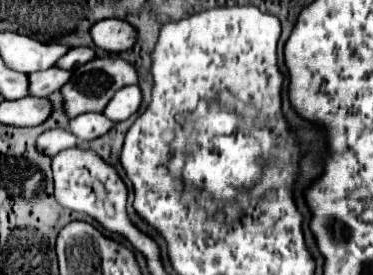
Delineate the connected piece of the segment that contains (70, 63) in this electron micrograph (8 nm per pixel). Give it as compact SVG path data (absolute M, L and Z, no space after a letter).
M71 48L59 62L57 62L57 68L67 68L67 70L71 70L71 68L77 68L77 66L81 66L81 64L85 64L85 62L89 62L89 60L93 60L95 58L95 50L93 48Z

